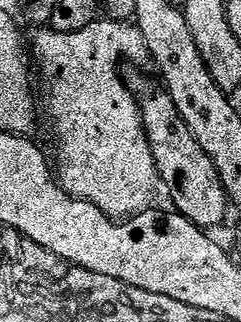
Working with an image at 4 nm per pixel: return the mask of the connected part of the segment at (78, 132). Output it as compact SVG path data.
M97 21L90 24L82 33L58 33L51 29L40 29L35 32L36 36L30 43L30 55L36 58L36 63L40 66L40 79L44 82L44 91L48 96L44 99L44 115L48 118L48 127L52 130L52 143L56 146L56 163L54 159L54 175L58 180L61 191L65 191L74 199L85 199L87 203L93 203L102 213L106 213L113 220L123 221L133 215L138 215L142 211L149 210L153 206L152 198L156 195L156 187L161 186L160 174L154 161L152 146L148 144L148 138L144 132L144 122L140 117L140 105L137 96L130 90L125 76L120 75L120 62L123 59L148 59L148 50L142 41L142 33L135 25L127 22L115 23L109 21Z

